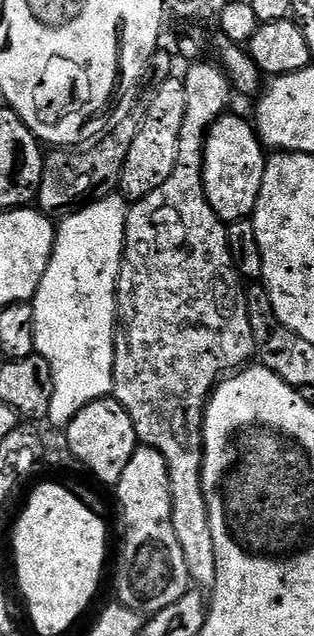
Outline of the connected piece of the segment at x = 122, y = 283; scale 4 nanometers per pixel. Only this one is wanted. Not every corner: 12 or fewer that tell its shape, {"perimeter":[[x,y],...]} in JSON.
{"perimeter":[[181,75],[165,185],[132,202],[113,397],[167,462],[192,582],[214,588],[203,411],[256,354],[203,150],[233,88]]}

